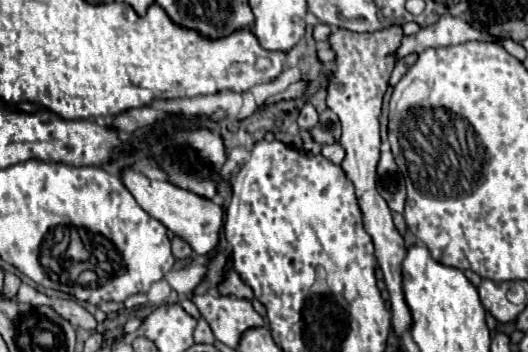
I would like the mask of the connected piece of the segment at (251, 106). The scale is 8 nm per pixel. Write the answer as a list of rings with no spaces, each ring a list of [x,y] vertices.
[[[246,91],[243,94],[243,106],[242,111],[240,111],[240,119],[244,119],[244,117],[248,117],[250,113],[254,113],[257,108],[256,101],[251,91]]]

